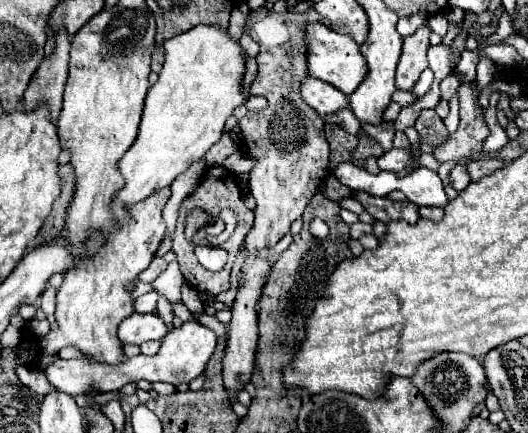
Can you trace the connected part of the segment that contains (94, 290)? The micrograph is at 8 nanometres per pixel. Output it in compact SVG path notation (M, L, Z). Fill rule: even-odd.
M163 188L143 202L131 206L131 222L119 230L111 230L109 242L87 264L67 270L65 282L57 290L57 329L39 341L41 357L52 356L52 353L65 346L75 346L91 362L103 362L111 366L121 364L125 352L121 340L117 338L117 326L135 312L133 290L139 282L139 274L149 266L159 242L165 236L161 210L169 196L171 190Z

